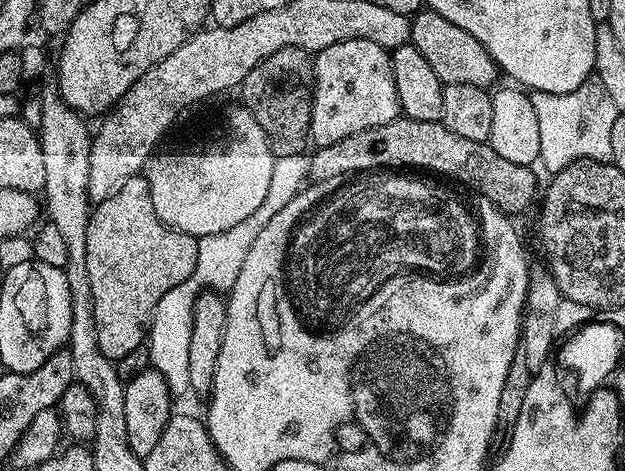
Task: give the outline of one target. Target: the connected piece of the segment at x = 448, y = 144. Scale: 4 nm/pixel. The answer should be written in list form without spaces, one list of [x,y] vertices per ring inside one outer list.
[[[399,115],[396,119],[392,119],[392,123],[380,123],[380,127],[368,127],[368,131],[356,131],[356,135],[348,135],[348,139],[339,139],[337,143],[328,143],[327,145],[319,145],[309,154],[310,158],[310,178],[314,183],[325,182],[325,177],[338,177],[334,179],[346,179],[351,175],[361,175],[371,171],[422,171],[418,169],[427,169],[430,173],[443,173],[446,177],[451,177],[451,182],[461,183],[465,188],[475,189],[481,196],[486,196],[500,209],[500,211],[509,214],[517,215],[522,213],[529,207],[530,203],[535,202],[538,189],[538,177],[533,172],[535,171],[531,166],[521,165],[520,163],[511,163],[509,159],[504,159],[500,155],[496,155],[496,151],[489,143],[484,141],[473,141],[472,139],[464,139],[464,135],[456,135],[456,131],[448,131],[448,127],[442,124],[441,121],[421,121],[420,119],[412,119],[411,117],[403,117]]]

